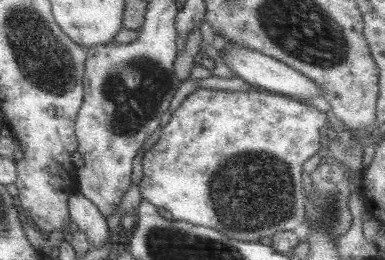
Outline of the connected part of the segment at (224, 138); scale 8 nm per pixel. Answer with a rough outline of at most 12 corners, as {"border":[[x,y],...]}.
{"border":[[197,87],[141,198],[259,241],[306,223],[324,112]]}

